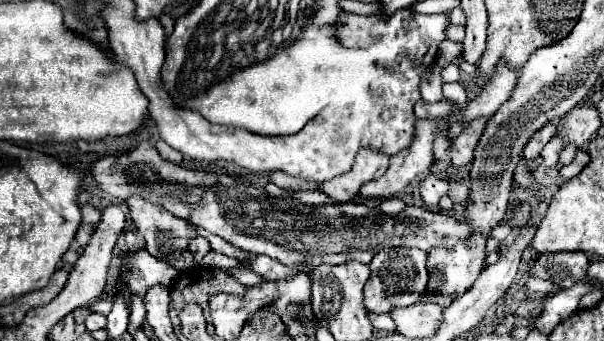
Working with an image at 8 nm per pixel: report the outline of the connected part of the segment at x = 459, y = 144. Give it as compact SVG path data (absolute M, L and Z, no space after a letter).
M479 117L475 121L471 121L469 125L465 125L465 129L459 133L459 137L453 139L453 145L449 149L449 161L453 167L463 167L463 165L471 163L475 143L479 141L479 135L483 133L485 123L487 123L487 119Z

